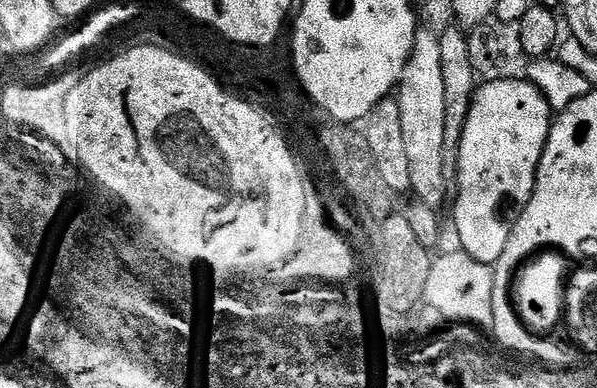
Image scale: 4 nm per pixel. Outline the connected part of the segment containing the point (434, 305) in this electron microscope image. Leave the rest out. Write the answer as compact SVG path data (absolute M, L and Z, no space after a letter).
M453 249L448 255L440 256L432 265L429 275L425 276L425 306L437 316L450 323L475 325L484 333L492 331L492 295L496 292L495 270L485 263L474 261L468 254Z

